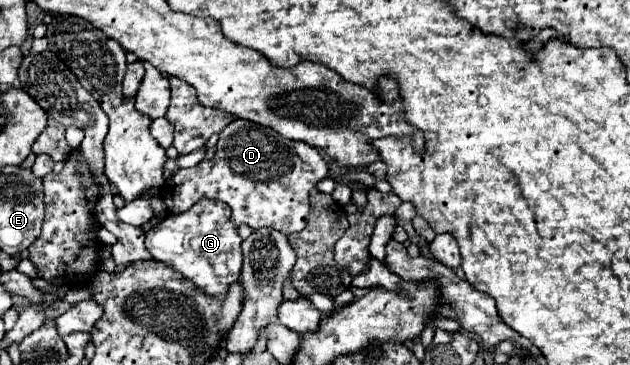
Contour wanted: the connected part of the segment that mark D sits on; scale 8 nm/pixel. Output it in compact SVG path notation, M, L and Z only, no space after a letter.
M235 118L219 132L215 148L217 152L211 160L201 160L193 168L177 170L171 178L165 180L165 186L161 188L161 198L165 200L169 214L181 214L201 198L213 198L225 202L231 208L231 222L235 222L237 226L241 224L249 224L251 228L271 226L287 236L293 232L301 232L305 228L309 216L309 192L317 188L319 180L329 176L329 166L317 148L305 146L305 142L281 138L275 130L239 118Z

